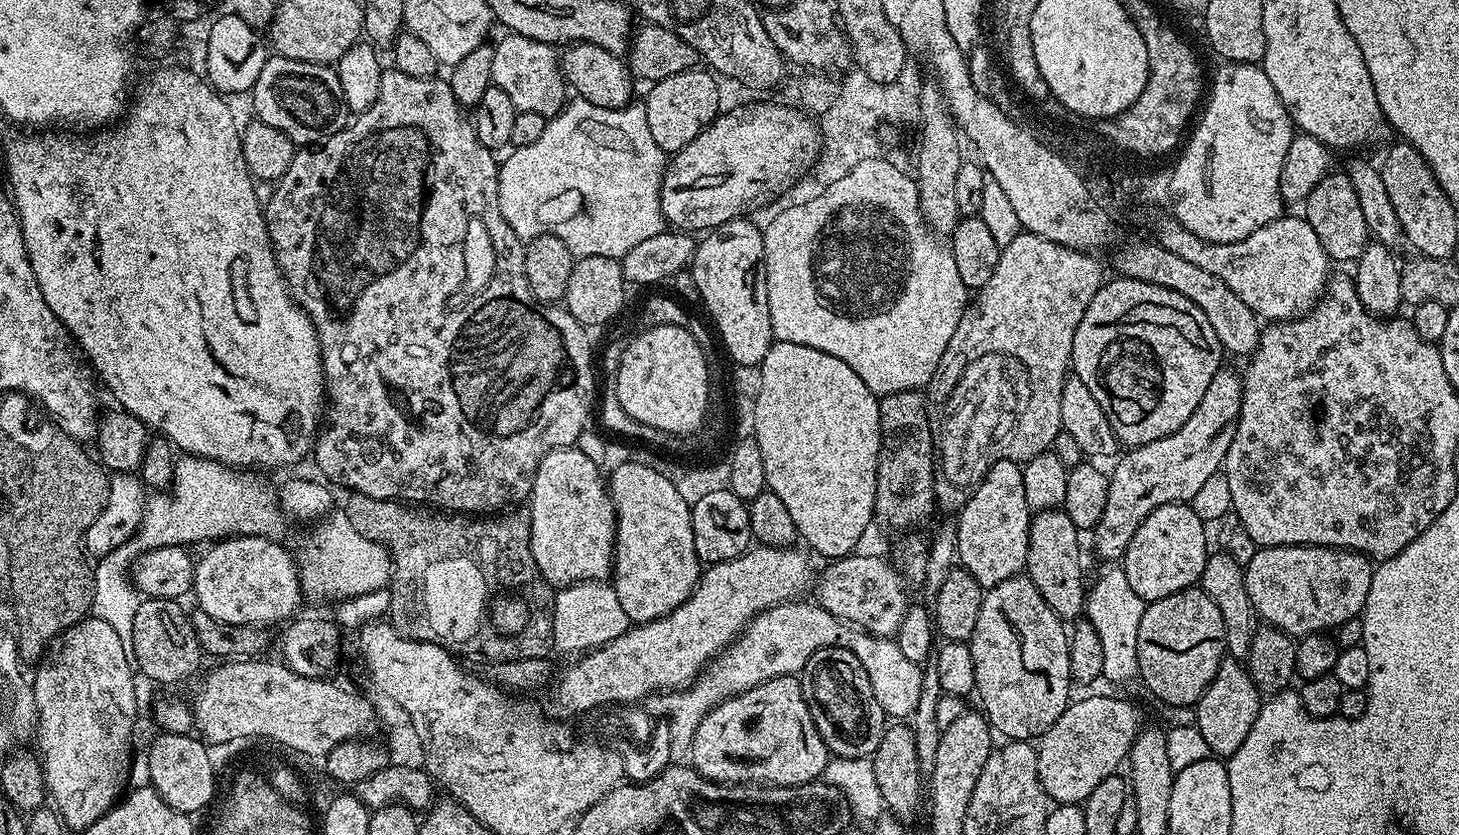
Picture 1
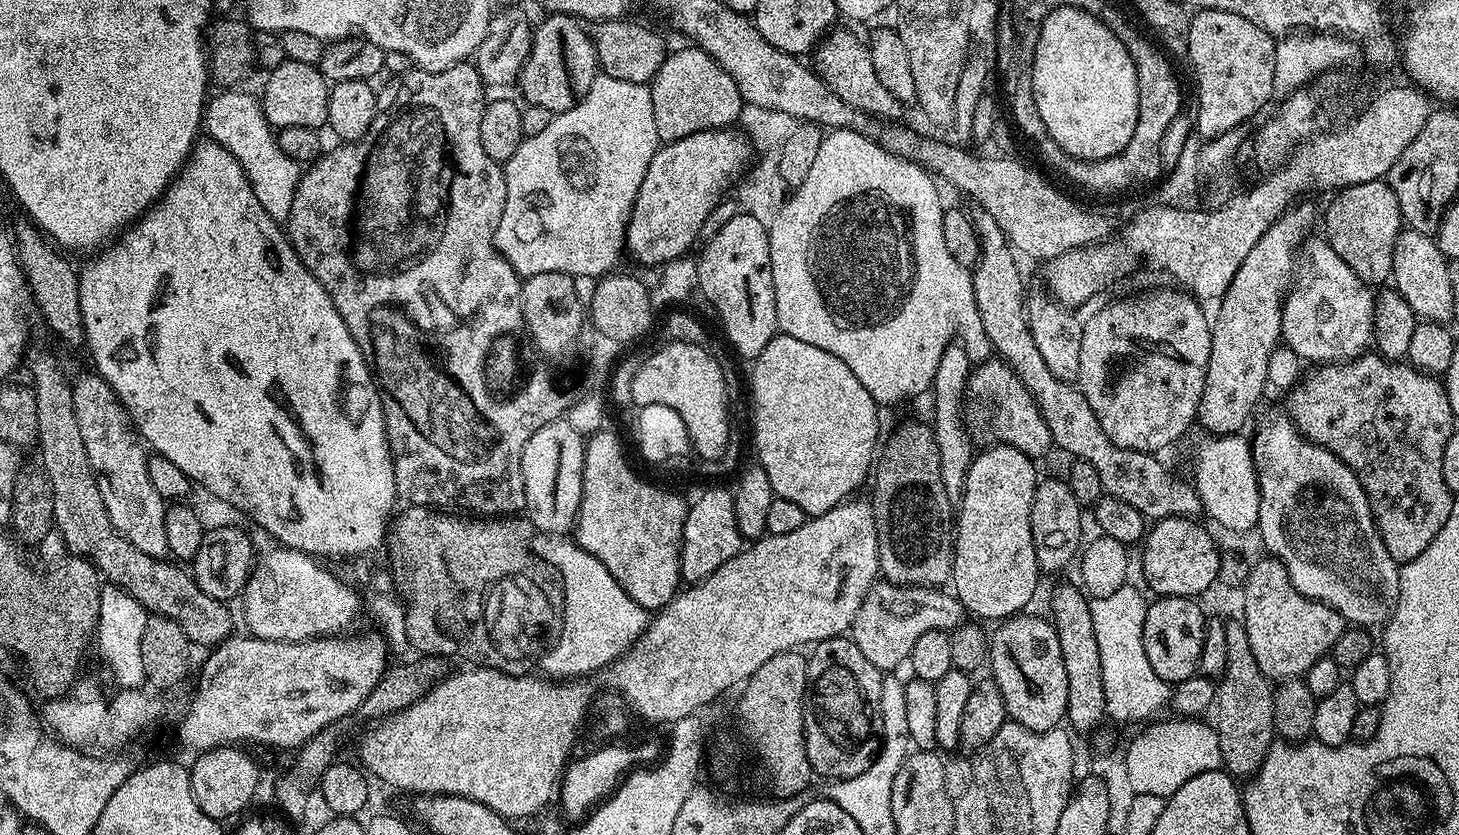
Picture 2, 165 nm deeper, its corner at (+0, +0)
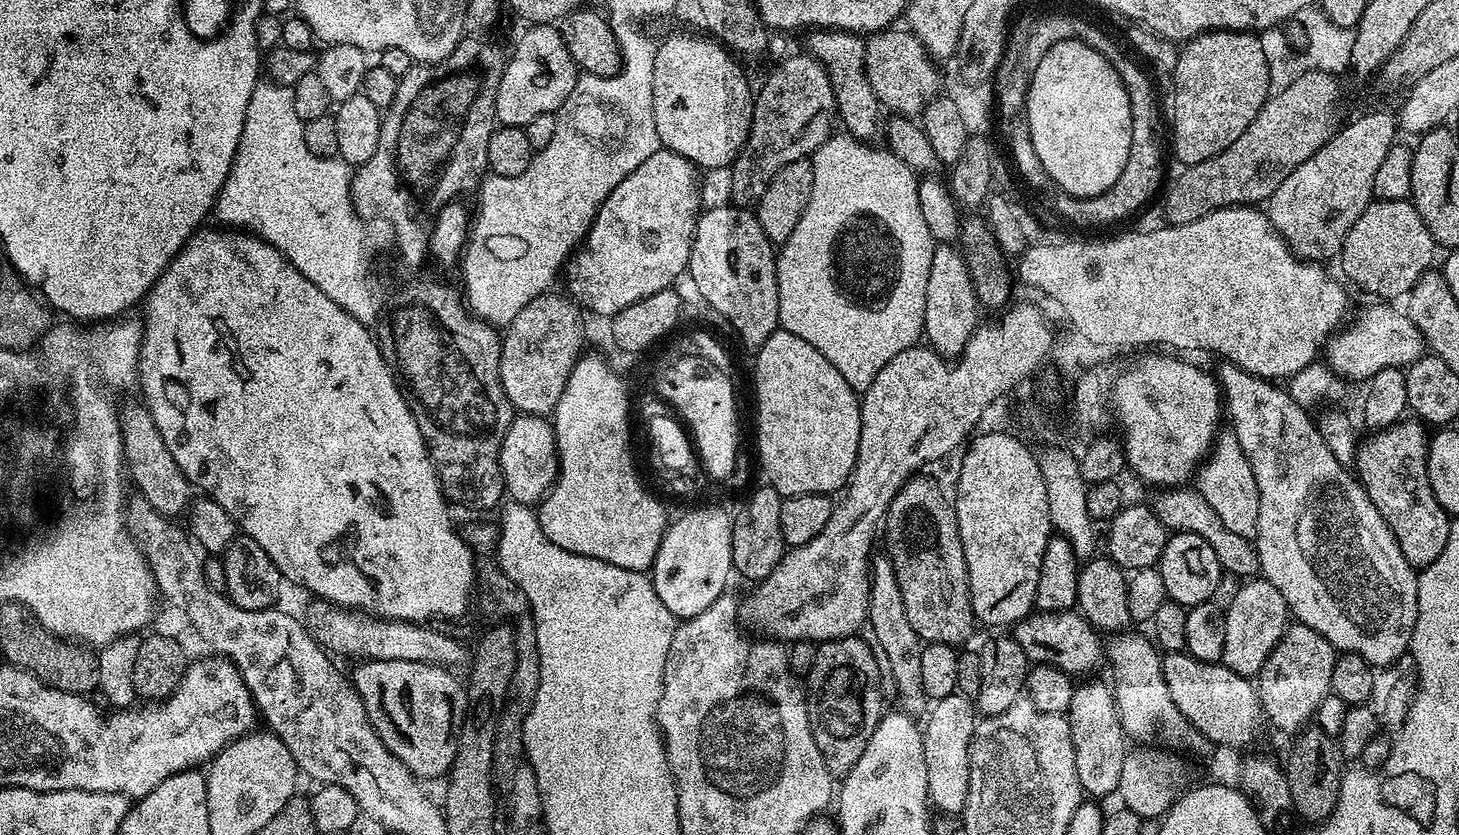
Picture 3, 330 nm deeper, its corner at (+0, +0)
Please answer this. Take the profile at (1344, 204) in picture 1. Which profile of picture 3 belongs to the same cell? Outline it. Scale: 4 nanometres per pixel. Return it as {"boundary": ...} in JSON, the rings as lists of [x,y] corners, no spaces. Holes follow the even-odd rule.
{"boundary":[[[1373,199],[1366,210],[1362,210],[1358,222],[1350,226],[1340,248],[1338,263],[1362,291],[1374,296],[1372,298],[1396,302],[1399,296],[1399,300],[1407,297],[1425,272],[1433,267],[1432,255],[1435,252],[1438,252],[1438,246],[1412,203],[1408,200]]]}

